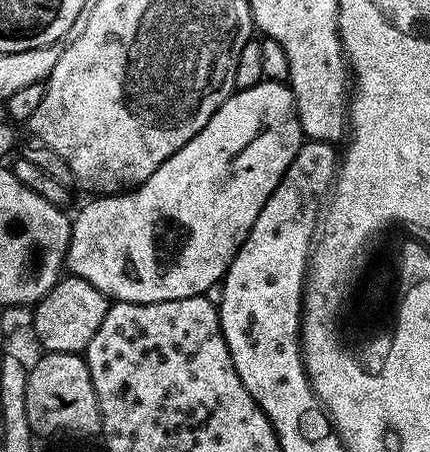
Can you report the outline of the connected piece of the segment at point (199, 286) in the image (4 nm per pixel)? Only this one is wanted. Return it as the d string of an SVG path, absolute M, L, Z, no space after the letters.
M261 81L250 87L239 88L211 115L206 126L182 149L167 158L146 182L127 192L92 197L92 200L77 213L76 217L74 215L71 220L72 240L70 240L68 247L67 270L75 278L85 279L87 283L94 285L94 289L98 289L108 296L109 300L121 303L161 303L175 299L189 299L195 295L208 293L212 286L215 288L223 280L224 274L228 272L228 267L238 253L238 249L246 241L254 221L258 221L266 201L282 181L286 169L294 161L294 157L299 153L305 139L304 130L298 121L298 109L292 96L291 86L277 85L272 81Z

